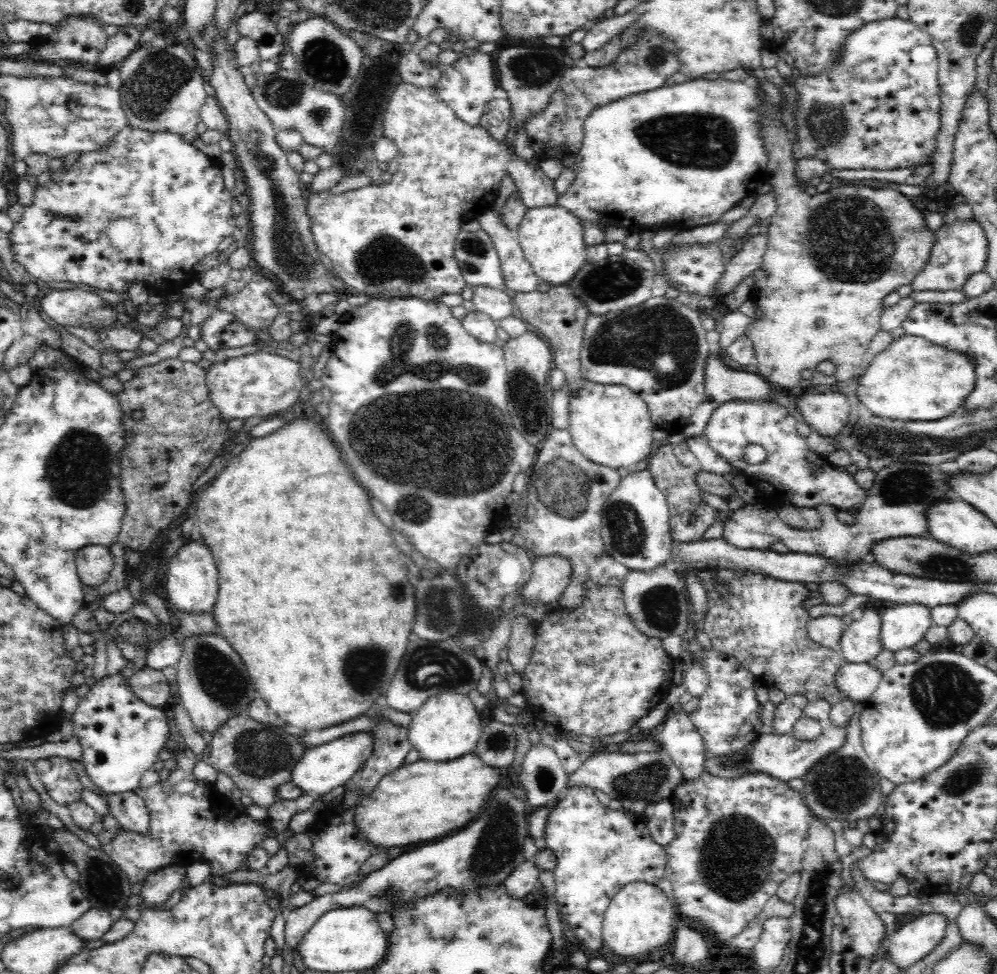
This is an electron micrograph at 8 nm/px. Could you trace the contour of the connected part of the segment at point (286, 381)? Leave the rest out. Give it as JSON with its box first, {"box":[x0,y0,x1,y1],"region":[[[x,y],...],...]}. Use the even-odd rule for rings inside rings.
{"box":[205,352,303,424],"region":[[[256,352],[215,362],[205,372],[205,383],[209,388],[209,400],[220,411],[221,418],[233,424],[239,424],[250,416],[269,419],[288,410],[299,400],[303,388],[300,363],[270,352]]]}

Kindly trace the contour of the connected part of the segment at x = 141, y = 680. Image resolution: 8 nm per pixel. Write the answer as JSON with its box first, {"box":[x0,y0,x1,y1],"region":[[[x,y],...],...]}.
{"box":[129,664,175,707],"region":[[[139,664],[129,680],[134,695],[152,707],[162,706],[175,698],[174,689],[170,686],[161,670],[152,670]]]}

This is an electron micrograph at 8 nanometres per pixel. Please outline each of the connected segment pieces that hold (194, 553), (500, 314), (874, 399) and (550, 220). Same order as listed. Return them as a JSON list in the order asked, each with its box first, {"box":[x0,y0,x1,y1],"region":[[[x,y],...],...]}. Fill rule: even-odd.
[{"box":[165,539,218,613],"region":[[[191,539],[182,545],[167,564],[165,577],[169,606],[191,613],[212,613],[218,596],[218,570],[212,558],[212,552],[204,546],[202,540]]]},{"box":[473,286,513,321],"region":[[[488,286],[473,288],[473,303],[476,311],[487,314],[493,321],[499,321],[512,314],[513,297],[502,290]]]},{"box":[857,334,976,422],"region":[[[905,334],[895,339],[889,348],[880,352],[874,359],[867,361],[864,374],[857,377],[857,396],[873,415],[885,419],[914,422],[940,420],[958,410],[958,406],[962,406],[966,396],[974,390],[976,371],[974,371],[975,361],[971,360],[971,356],[931,344],[918,336]]]},{"box":[517,204,588,287],"region":[[[556,204],[551,207],[528,209],[522,223],[519,224],[517,236],[533,272],[541,281],[546,281],[553,287],[560,287],[570,283],[586,264],[588,247],[583,232],[581,221],[566,208]]]}]

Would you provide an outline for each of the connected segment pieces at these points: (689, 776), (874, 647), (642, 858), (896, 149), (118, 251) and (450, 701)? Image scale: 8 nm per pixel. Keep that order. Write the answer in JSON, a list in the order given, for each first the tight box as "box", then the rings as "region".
[{"box":[658,709,706,781],"region":[[[676,709],[665,718],[658,742],[664,747],[673,767],[678,767],[688,781],[700,779],[704,771],[706,749],[688,713]]]},{"box":[840,606,882,663],"region":[[[870,606],[863,607],[860,620],[853,620],[842,633],[840,638],[840,652],[844,661],[860,663],[872,663],[880,654],[882,643],[880,616]]]},{"box":[543,786,667,953],"region":[[[573,786],[568,789],[564,798],[558,799],[558,804],[548,814],[543,837],[546,847],[552,850],[557,858],[553,873],[559,916],[569,926],[574,936],[581,940],[580,948],[583,952],[596,953],[603,943],[601,933],[603,916],[610,901],[625,884],[634,881],[658,884],[658,881],[664,877],[667,865],[665,847],[652,839],[647,824],[641,816],[636,816],[624,808],[613,810],[602,805],[594,795],[593,788],[588,786]]]},{"box":[791,19,941,174],"region":[[[910,19],[872,21],[850,32],[838,52],[838,64],[816,76],[794,79],[794,91],[798,93],[794,116],[798,141],[791,148],[794,160],[818,157],[838,174],[850,169],[890,170],[929,163],[941,127],[938,69],[939,60],[930,35]]]},{"box":[9,128,239,295],"region":[[[122,128],[117,135],[103,148],[97,151],[81,154],[77,161],[68,169],[60,168],[50,177],[50,180],[42,186],[35,187],[34,200],[26,206],[22,219],[15,223],[9,234],[11,241],[12,255],[20,266],[26,268],[27,274],[33,277],[33,281],[42,280],[49,286],[68,282],[70,284],[83,284],[86,286],[106,290],[108,292],[128,291],[132,284],[143,282],[150,291],[160,293],[176,293],[180,295],[181,289],[192,281],[199,281],[200,276],[195,272],[194,265],[198,264],[204,256],[217,251],[219,244],[228,237],[238,236],[239,230],[236,224],[236,217],[232,213],[232,195],[226,189],[222,179],[222,165],[218,159],[214,160],[196,149],[182,135],[173,132],[150,132],[142,128]]]},{"box":[407,692,484,762],"region":[[[444,692],[432,696],[411,716],[412,723],[407,727],[410,745],[421,760],[432,762],[448,762],[471,753],[484,726],[484,720],[469,696],[458,693]]]}]

